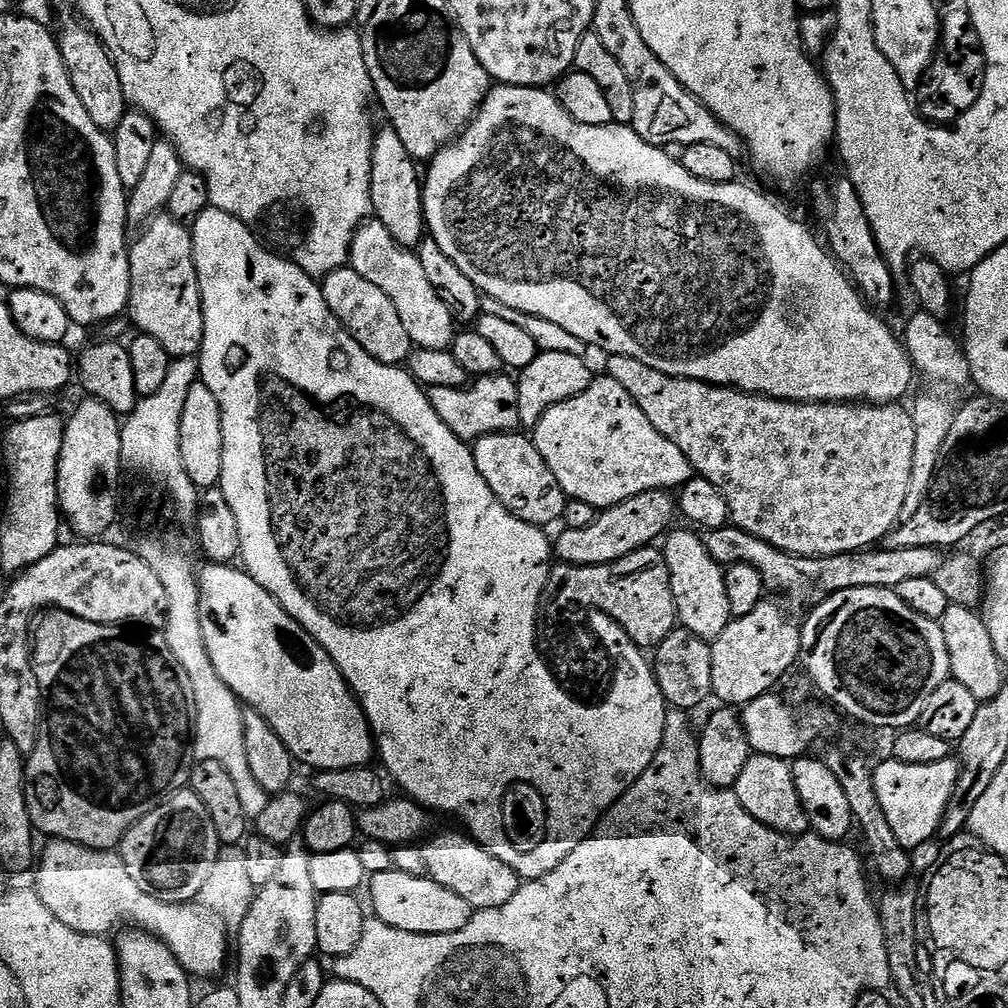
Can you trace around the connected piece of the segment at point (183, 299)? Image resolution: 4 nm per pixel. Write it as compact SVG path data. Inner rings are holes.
M161 214L139 233L138 239L140 241L137 244L135 241L128 253L130 298L126 309L127 319L137 328L137 333L154 338L171 358L195 357L204 341L204 315L198 274L194 266L192 233L172 215Z

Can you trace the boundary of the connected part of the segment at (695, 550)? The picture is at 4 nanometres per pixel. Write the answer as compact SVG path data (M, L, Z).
M685 529L671 531L665 537L666 544L663 543L662 546L666 564L676 564L676 568L669 568L669 570L677 619L683 627L689 628L703 640L711 642L716 640L718 634L722 634L722 630L726 630L726 626L734 619L725 586L725 569L709 554L703 537L691 529Z

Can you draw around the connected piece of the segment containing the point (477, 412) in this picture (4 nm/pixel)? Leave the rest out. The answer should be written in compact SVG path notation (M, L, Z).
M507 375L482 376L471 387L434 386L427 389L428 401L434 406L434 414L465 442L475 442L495 432L515 432L520 428L518 386L516 380Z

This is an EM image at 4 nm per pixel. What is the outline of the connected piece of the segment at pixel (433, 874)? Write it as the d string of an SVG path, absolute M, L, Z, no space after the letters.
M444 832L441 836L434 837L428 845L424 844L421 852L428 879L454 891L459 897L466 898L474 910L506 906L506 902L518 894L522 883L519 874L467 835Z

